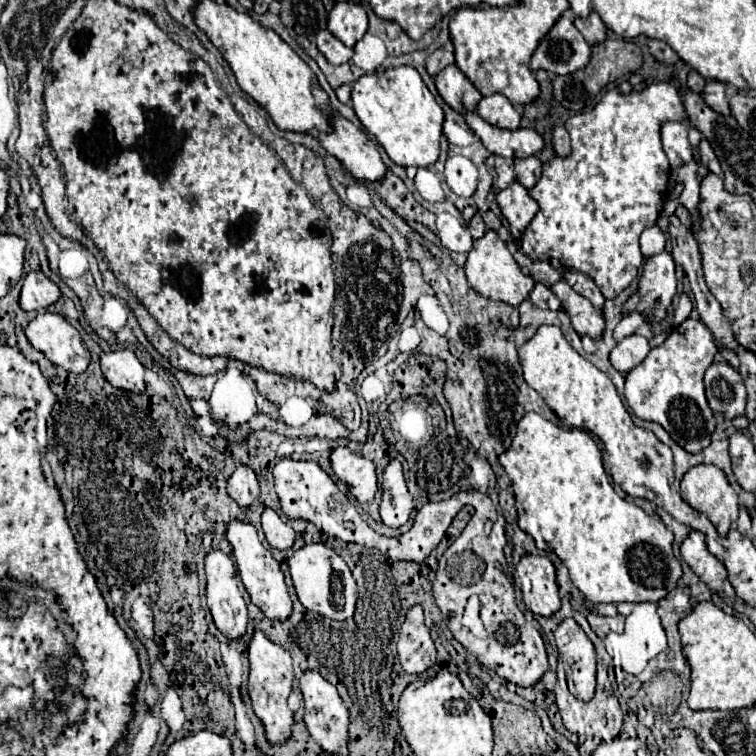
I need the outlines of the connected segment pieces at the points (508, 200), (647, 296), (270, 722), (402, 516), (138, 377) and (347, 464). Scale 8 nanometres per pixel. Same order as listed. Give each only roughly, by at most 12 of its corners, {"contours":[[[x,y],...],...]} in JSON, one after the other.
{"contours":[[[520,182],[498,196],[516,240],[538,212],[538,202]],[[670,252],[650,256],[622,312],[662,322],[676,294]],[[256,632],[248,694],[266,740],[290,738],[290,652]],[[392,460],[382,482],[382,522],[398,528],[414,504],[402,464]],[[132,350],[102,356],[106,380],[144,394],[144,366]],[[338,446],[330,464],[358,504],[376,494],[372,460]]]}

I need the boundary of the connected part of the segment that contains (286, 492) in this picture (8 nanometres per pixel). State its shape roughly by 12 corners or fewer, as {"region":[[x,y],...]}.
{"region":[[282,458],[276,492],[288,518],[376,548],[378,536],[316,462]]}

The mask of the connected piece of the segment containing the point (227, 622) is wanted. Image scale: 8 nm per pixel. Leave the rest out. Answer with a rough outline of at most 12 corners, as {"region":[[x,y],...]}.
{"region":[[228,554],[206,556],[206,596],[216,628],[246,634],[248,610]]}

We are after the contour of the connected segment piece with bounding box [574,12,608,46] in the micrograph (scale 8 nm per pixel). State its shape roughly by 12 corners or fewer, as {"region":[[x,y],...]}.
{"region":[[592,12],[574,24],[588,44],[604,42],[608,36],[602,18]]}

